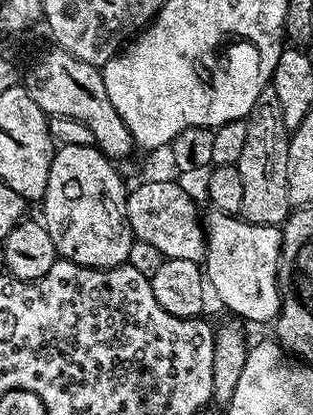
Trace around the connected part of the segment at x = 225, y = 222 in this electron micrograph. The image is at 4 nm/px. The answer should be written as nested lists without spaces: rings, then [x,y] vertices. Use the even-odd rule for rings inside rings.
[[[216,209],[207,215],[207,252],[203,261],[208,282],[217,290],[221,303],[230,307],[235,314],[253,323],[265,323],[276,320],[283,304],[283,287],[277,284],[277,270],[281,267],[281,249],[283,250],[283,231],[280,226],[266,227],[263,223],[246,223],[237,215],[226,215]]]

